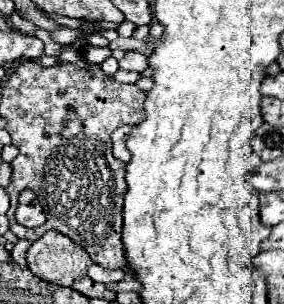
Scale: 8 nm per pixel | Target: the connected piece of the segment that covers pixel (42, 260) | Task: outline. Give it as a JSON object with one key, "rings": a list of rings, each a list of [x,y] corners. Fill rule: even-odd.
{"rings":[[[48,231],[26,251],[30,271],[42,281],[70,287],[74,279],[84,277],[92,259],[72,239],[62,233]]]}

